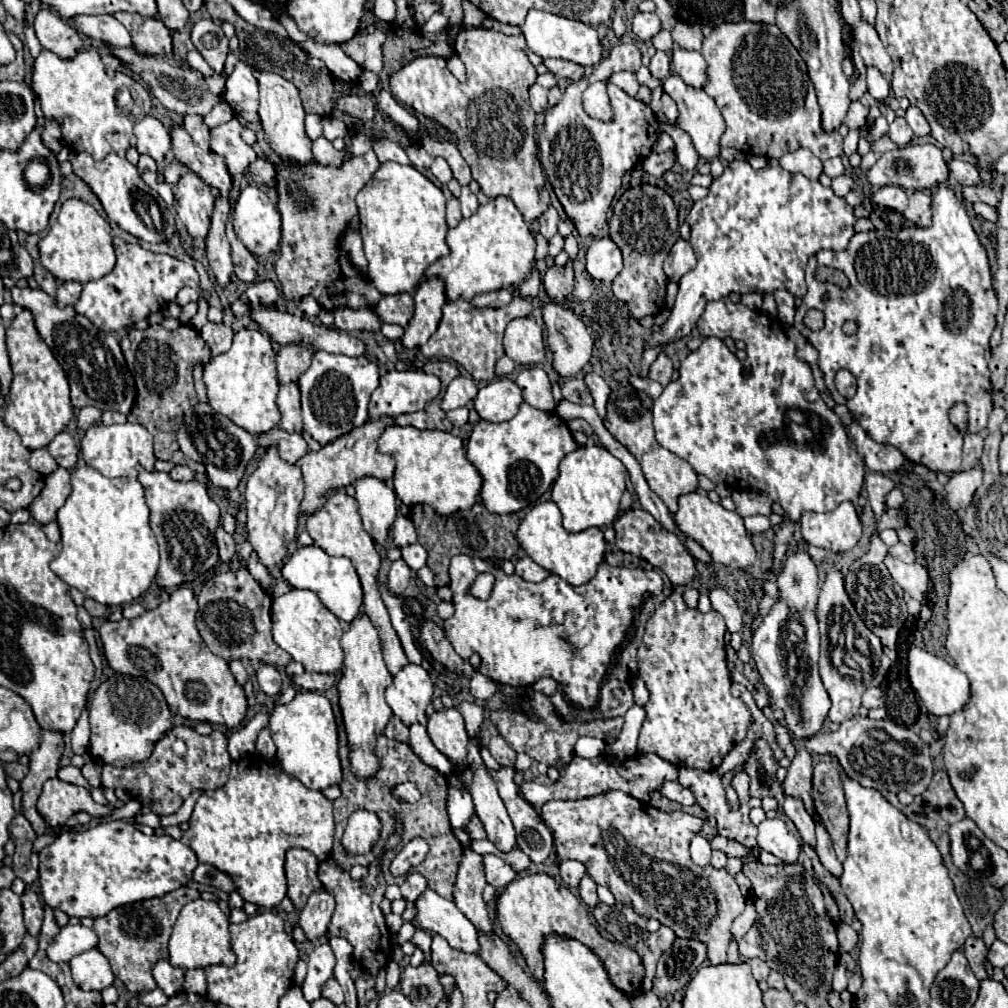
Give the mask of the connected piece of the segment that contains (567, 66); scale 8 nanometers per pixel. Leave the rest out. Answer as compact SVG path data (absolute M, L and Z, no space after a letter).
M547 58L543 60L543 64L549 68L549 72L553 72L555 76L563 76L563 78L569 78L573 82L581 80L583 74L585 74L585 68L581 64L575 64L575 62L569 62L569 60L555 60L555 58Z

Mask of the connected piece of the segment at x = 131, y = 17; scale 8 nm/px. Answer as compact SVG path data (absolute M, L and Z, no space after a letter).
M117 12L115 18L131 32L133 46L137 52L147 56L167 56L171 54L173 34L161 20L143 18L131 12Z

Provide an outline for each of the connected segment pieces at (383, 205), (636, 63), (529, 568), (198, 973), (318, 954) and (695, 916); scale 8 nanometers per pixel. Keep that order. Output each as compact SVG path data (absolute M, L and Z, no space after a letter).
M385 162L355 198L359 208L359 234L369 262L369 282L381 294L415 292L427 266L449 254L445 242L445 196L417 168Z
M621 42L615 48L611 48L609 56L603 58L599 64L595 64L591 78L585 78L585 82L595 80L607 80L613 72L628 71L636 73L641 66L641 52L631 42Z
M523 556L523 558L517 560L515 574L521 576L523 580L527 580L527 582L541 582L549 576L549 572L545 568L541 568L539 564L535 564L529 556Z
M201 968L187 970L185 972L185 980L183 980L183 990L185 992L195 992L195 994L207 994L205 972Z
M327 942L319 944L307 958L307 976L301 984L303 996L307 1002L313 1002L321 996L323 984L333 976L335 956Z
M611 790L607 794L599 794L599 796L591 796L591 798L581 798L581 800L549 800L541 806L541 818L545 822L545 826L555 834L555 850L557 850L557 858L555 858L555 864L561 864L563 860L579 860L585 864L587 868L587 874L595 880L595 884L601 884L601 886L607 886L615 900L625 904L625 906L631 906L637 914L645 916L645 918L655 918L659 920L661 924L669 926L679 938L689 938L689 940L701 940L705 946L707 946L707 958L711 964L723 964L727 962L727 944L729 944L729 938L731 938L731 924L733 920L743 912L745 908L745 896L741 894L735 878L725 872L725 870L715 870L713 866L705 866L701 870L701 866L695 866L691 856L689 856L689 842L691 838L703 828L703 818L697 818L689 812L683 812L683 810L677 810L677 812L661 812L657 808L653 808L651 804L645 804L645 802L639 802L635 798L631 798L629 794L625 792L619 792L619 790Z

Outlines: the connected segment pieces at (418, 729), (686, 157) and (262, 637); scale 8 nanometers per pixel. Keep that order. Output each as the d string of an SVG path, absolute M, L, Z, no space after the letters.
M411 724L411 726L409 726L409 746L413 748L413 752L415 752L425 764L429 764L431 768L437 768L441 774L449 774L449 772L453 770L453 766L451 766L451 762L447 760L447 756L441 754L441 752L433 746L433 742L431 742L431 738L429 738L429 734L427 734L427 730L425 730L423 724Z
M661 122L661 130L667 132L673 142L675 142L675 150L677 150L677 162L681 164L681 168L693 172L697 170L697 164L699 164L699 156L697 156L697 150L693 148L693 142L689 140L689 134L683 132L679 126L671 128L667 126L665 122Z
M233 570L209 578L199 596L197 630L207 648L223 660L253 660L271 666L285 666L291 656L281 650L271 636L271 596L253 580L247 570Z

